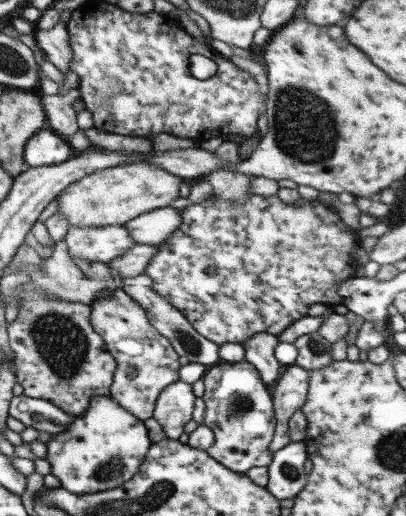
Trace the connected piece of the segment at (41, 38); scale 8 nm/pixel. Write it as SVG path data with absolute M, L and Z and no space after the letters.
M58 23L49 30L36 29L34 38L45 59L52 62L65 75L73 59L70 36L65 23Z

